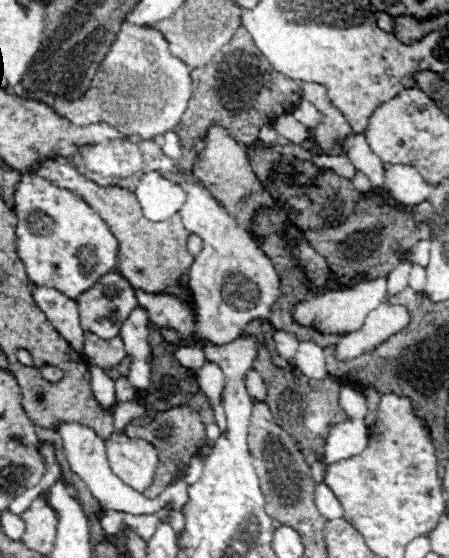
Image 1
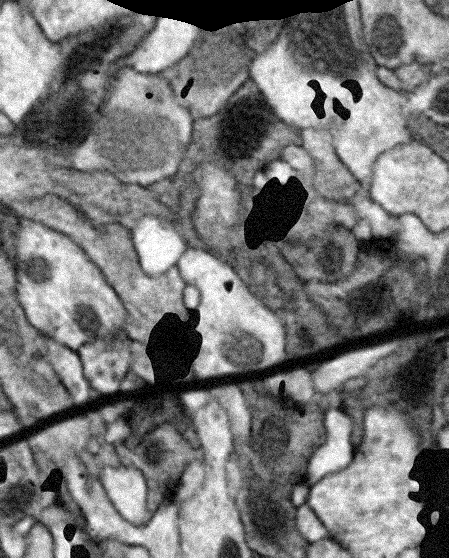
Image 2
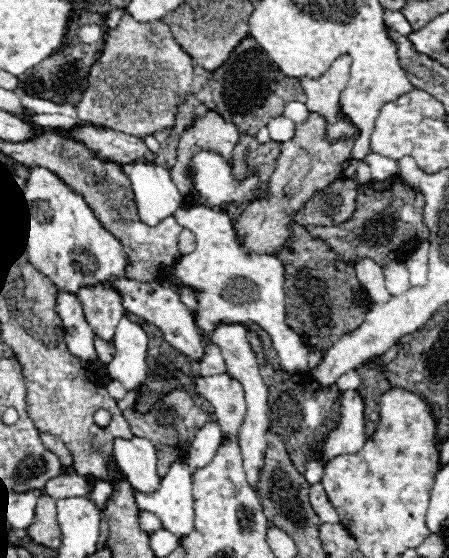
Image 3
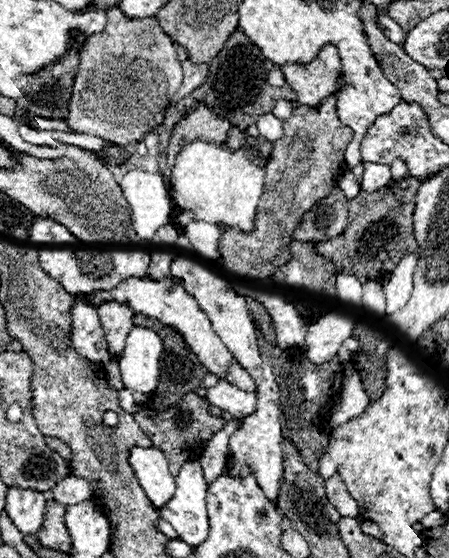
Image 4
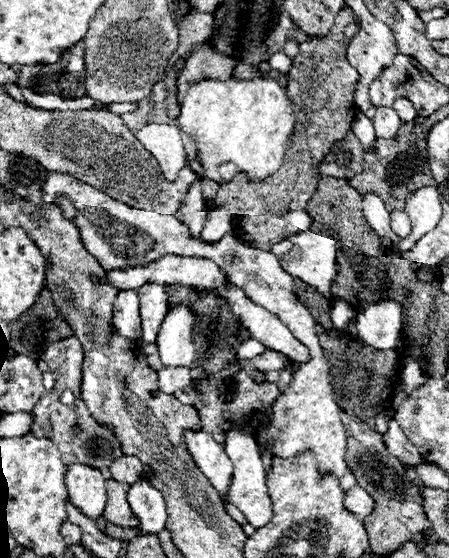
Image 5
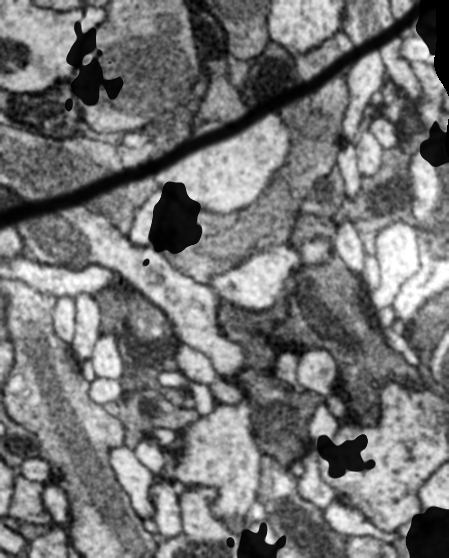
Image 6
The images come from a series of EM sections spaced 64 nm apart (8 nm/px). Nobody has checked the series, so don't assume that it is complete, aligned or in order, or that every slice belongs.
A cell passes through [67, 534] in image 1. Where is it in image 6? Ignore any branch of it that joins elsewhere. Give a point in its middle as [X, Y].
[55, 500]

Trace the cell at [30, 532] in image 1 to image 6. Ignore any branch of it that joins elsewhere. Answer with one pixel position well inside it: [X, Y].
[27, 506]

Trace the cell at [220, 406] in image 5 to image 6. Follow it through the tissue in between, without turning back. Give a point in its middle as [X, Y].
[140, 412]

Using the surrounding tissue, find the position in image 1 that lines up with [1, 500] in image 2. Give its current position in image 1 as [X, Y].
[2, 478]

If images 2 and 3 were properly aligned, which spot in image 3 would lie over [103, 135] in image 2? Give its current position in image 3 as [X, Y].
[104, 87]

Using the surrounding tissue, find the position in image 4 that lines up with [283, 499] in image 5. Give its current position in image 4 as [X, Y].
[221, 524]

